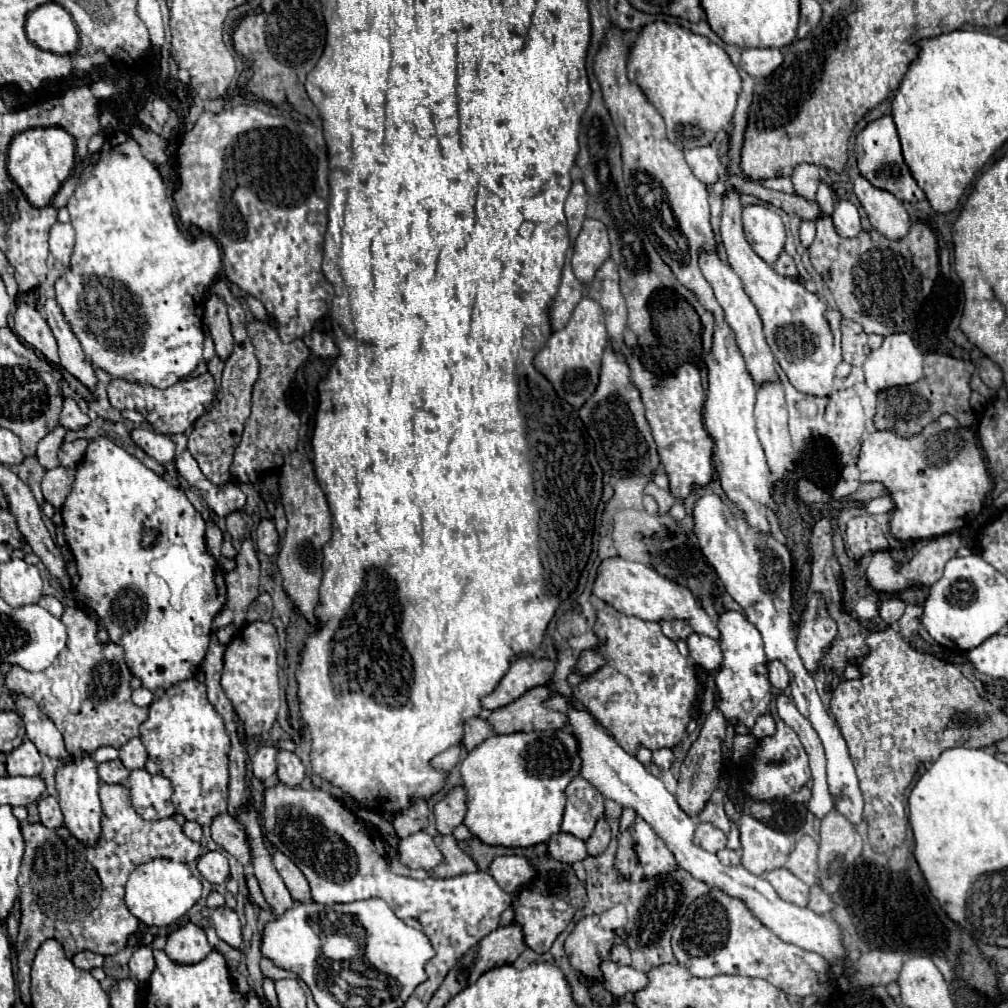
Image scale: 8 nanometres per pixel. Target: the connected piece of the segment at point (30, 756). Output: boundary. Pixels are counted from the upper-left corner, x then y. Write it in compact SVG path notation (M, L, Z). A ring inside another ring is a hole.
M26 738L22 746L12 750L6 760L6 776L38 776L42 772L42 758L36 746Z

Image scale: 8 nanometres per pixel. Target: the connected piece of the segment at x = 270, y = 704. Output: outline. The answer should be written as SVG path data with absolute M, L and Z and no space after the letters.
M250 622L250 624L246 624L242 630L238 630L238 634L226 646L220 686L222 686L224 694L226 694L226 698L230 698L230 702L234 706L240 722L244 724L244 732L246 732L248 738L266 734L272 728L272 724L276 722L278 708L280 708L280 688L278 688L276 656L278 656L278 636L276 636L276 628L272 626L272 622Z

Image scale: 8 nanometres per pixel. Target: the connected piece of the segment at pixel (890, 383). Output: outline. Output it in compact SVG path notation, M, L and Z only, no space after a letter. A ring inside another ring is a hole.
M908 334L884 338L878 350L872 350L864 362L868 388L878 394L894 386L908 386L922 378L922 354Z

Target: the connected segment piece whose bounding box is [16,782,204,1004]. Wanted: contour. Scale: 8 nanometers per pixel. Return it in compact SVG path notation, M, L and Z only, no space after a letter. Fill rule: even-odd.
M100 784L100 802L102 802L102 832L96 842L96 846L84 846L70 834L66 826L60 826L56 830L50 830L42 824L26 824L22 826L22 836L26 842L24 858L22 858L22 870L18 876L18 886L22 890L20 896L20 932L16 942L16 954L18 954L18 988L20 998L24 1004L32 1004L30 998L30 968L34 962L34 954L38 952L38 946L42 942L54 938L62 942L66 958L72 958L78 952L90 950L102 956L114 956L120 950L126 948L128 938L138 930L138 918L130 914L130 910L124 904L124 884L132 870L138 864L144 864L152 858L170 858L176 862L192 864L204 854L204 848L200 842L190 840L178 822L172 818L166 820L142 820L132 804L130 804L130 792L122 784Z

